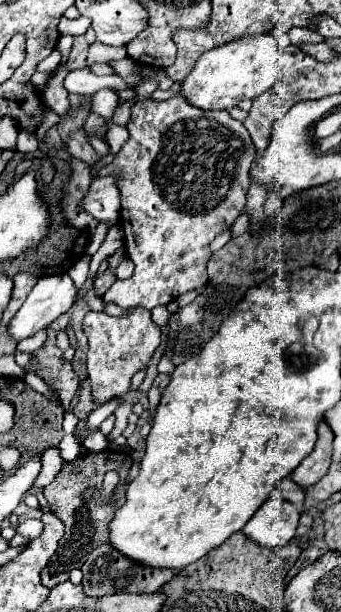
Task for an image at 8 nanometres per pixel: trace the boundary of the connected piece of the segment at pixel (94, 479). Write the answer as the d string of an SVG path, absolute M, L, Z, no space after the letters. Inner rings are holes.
M107 449L107 451L101 451L101 453L85 453L85 457L81 461L77 461L77 463L65 463L63 469L61 469L61 473L57 475L57 479L43 489L43 495L45 495L51 511L65 525L65 535L59 539L59 547L57 547L55 555L49 559L47 567L41 571L41 583L47 589L53 589L55 585L67 581L69 573L75 567L79 567L95 547L99 547L103 543L109 543L107 525L109 525L109 519L113 517L113 507L101 505L101 499L97 499L97 497L93 501L85 503L79 497L79 493L85 487L101 487L103 475L107 471L117 471L119 477L125 479L127 473L129 473L131 463L133 463L131 457L127 457L121 451L113 451L113 449Z

